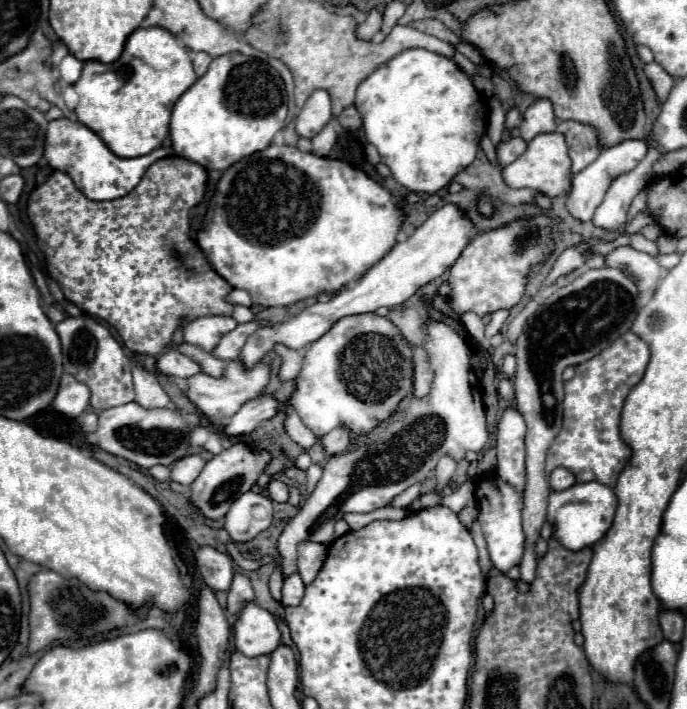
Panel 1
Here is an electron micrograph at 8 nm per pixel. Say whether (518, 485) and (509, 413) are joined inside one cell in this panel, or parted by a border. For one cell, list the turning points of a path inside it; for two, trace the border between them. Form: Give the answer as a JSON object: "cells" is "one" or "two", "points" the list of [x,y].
{"cells":"one","points":[[500,457]]}

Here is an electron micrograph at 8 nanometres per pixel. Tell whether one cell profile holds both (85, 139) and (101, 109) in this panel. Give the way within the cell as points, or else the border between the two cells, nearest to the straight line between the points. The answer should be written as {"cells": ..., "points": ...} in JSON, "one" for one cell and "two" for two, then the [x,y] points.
{"cells":"two","points":[[75,119],[79,123],[85,124],[92,132],[97,133],[105,141],[106,146],[116,156],[121,156],[122,158],[145,156],[161,146]]}

